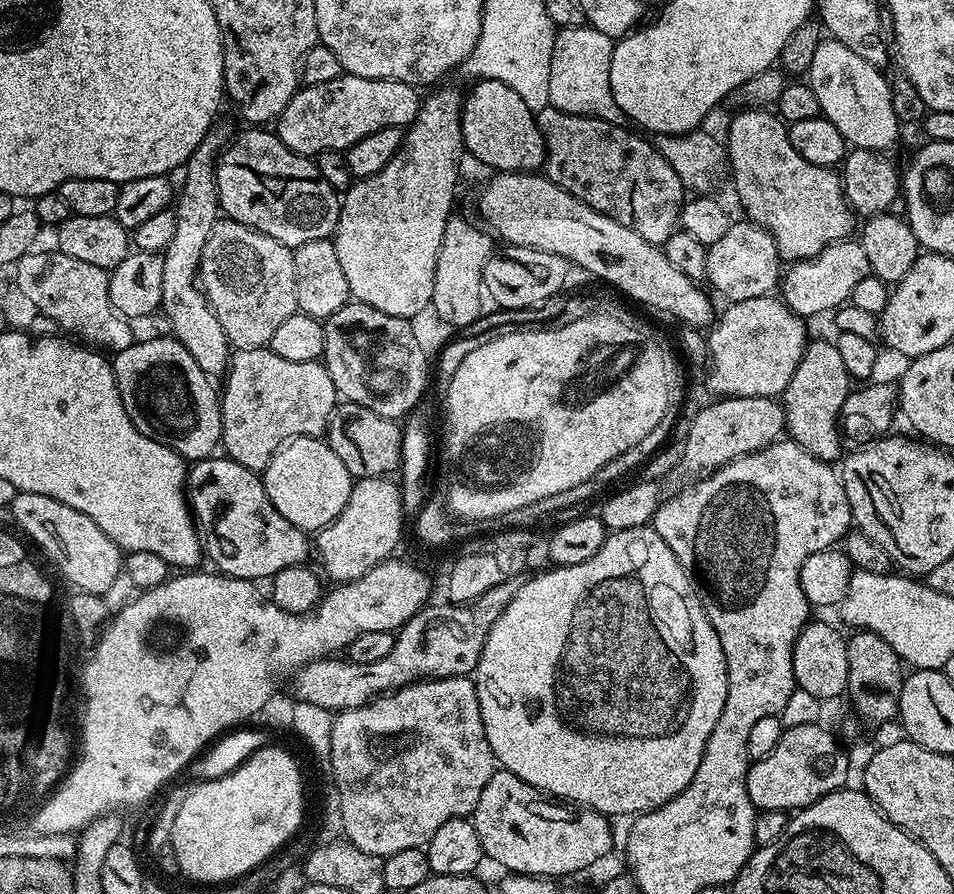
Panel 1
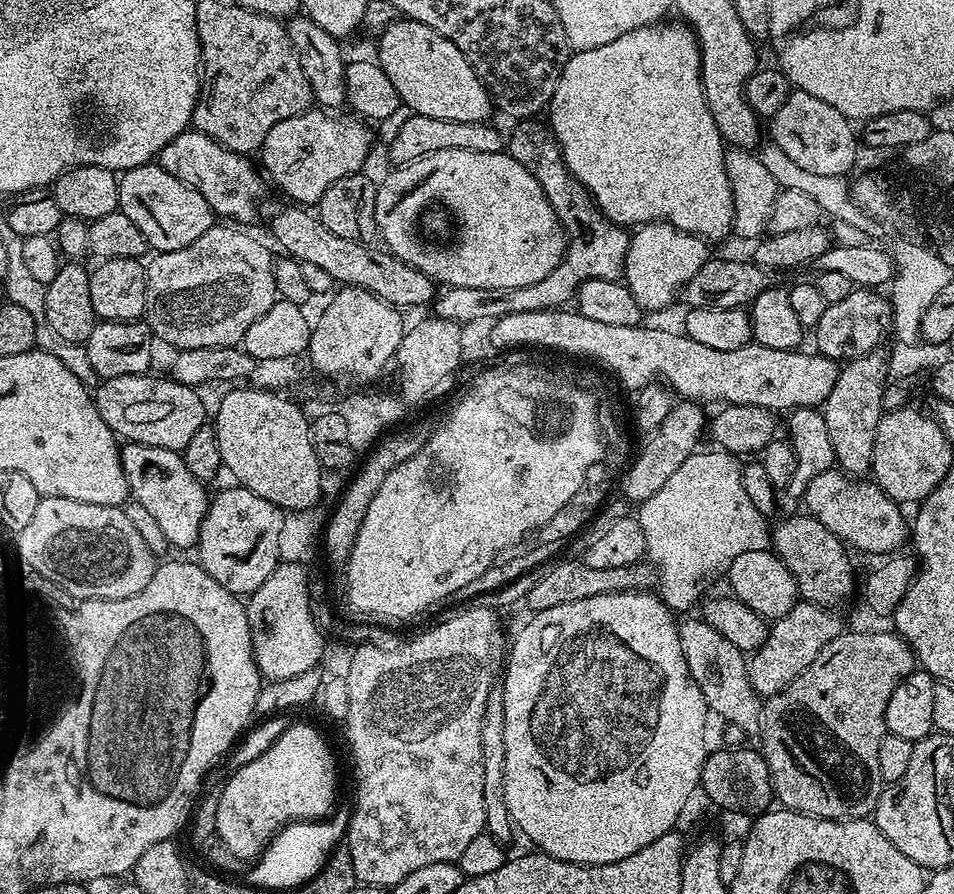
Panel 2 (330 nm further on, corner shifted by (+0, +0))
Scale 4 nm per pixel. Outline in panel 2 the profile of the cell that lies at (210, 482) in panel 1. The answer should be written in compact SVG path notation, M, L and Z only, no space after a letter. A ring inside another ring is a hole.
M125 443L120 449L122 470L126 474L131 499L138 501L157 520L162 534L166 534L169 545L175 548L197 547L200 527L208 512L209 493L204 493L205 485L186 466L183 455L174 450L158 446Z

